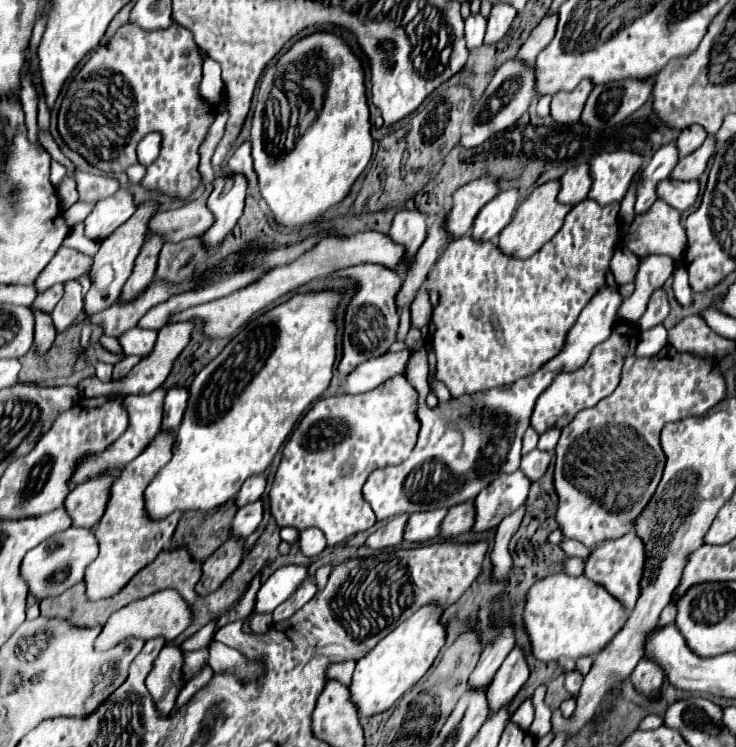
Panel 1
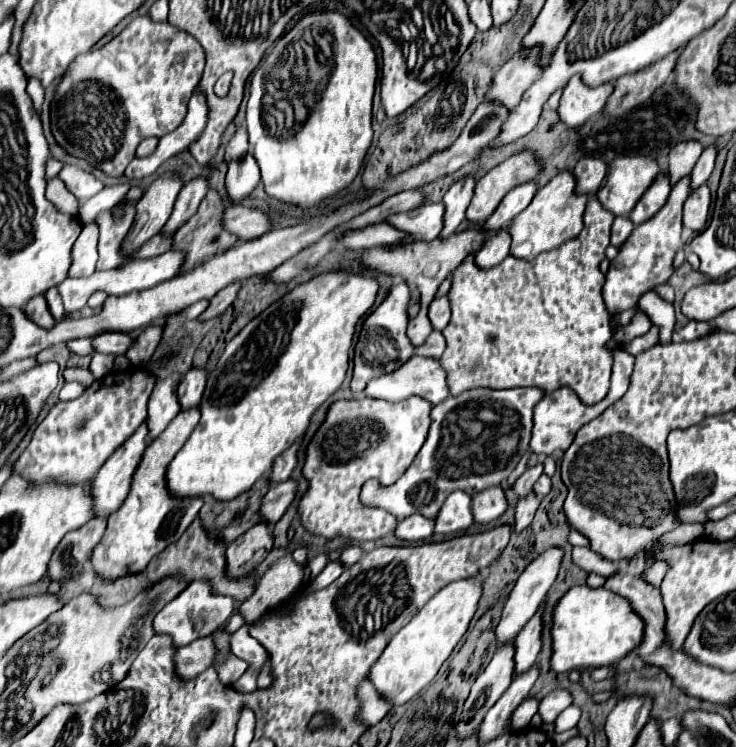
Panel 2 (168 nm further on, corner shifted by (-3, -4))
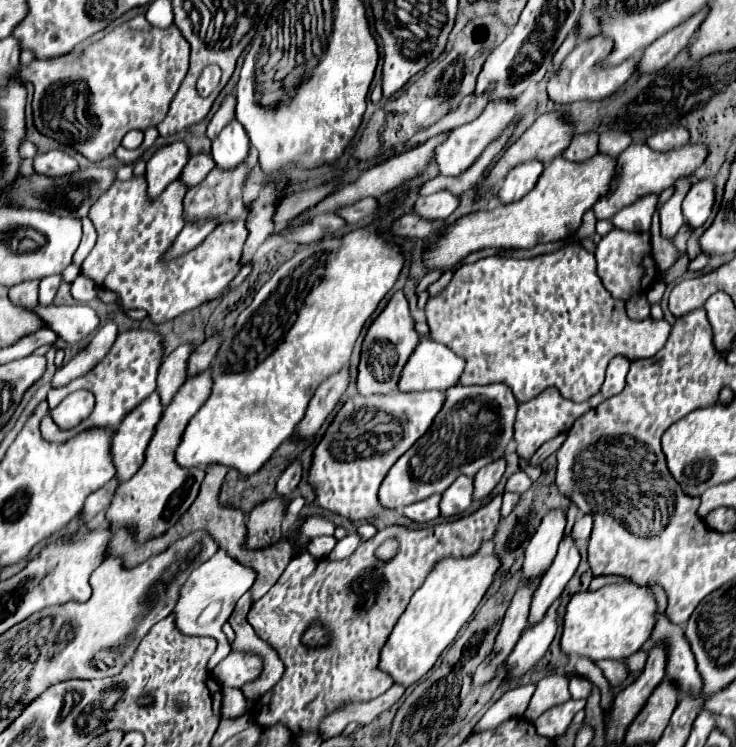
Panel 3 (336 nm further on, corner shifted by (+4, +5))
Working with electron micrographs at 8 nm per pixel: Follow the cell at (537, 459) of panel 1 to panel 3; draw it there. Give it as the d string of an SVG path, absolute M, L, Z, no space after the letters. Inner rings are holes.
M516 472L516 474L512 474L512 476L508 478L504 490L506 490L506 492L518 492L518 494L522 494L522 492L526 492L530 486L532 486L532 480L530 480L524 472Z

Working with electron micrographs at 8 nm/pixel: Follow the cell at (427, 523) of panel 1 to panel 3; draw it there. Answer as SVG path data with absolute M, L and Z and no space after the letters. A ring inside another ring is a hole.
M458 476L452 482L452 488L448 488L442 494L442 502L440 502L440 514L444 518L454 518L460 516L470 504L472 504L472 478L470 476Z

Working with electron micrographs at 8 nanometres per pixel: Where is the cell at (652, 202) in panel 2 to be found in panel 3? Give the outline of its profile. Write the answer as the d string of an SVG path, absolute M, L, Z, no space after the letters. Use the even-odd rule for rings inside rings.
M644 196L636 204L622 208L610 222L618 230L626 232L648 232L652 224L652 216L658 206L658 196Z

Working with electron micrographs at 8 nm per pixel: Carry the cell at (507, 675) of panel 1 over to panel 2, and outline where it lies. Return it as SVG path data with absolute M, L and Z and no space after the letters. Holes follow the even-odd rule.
M543 607L537 611L537 615L523 627L523 631L517 635L517 639L513 641L515 647L515 675L525 673L527 669L531 669L531 665L535 665L537 653L541 649L541 611Z

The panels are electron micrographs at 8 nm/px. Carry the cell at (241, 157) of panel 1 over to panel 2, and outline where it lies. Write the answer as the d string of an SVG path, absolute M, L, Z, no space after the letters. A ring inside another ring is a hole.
M241 125L225 147L225 161L239 161L239 157L243 157L243 153L247 153L247 151L249 151L247 129Z

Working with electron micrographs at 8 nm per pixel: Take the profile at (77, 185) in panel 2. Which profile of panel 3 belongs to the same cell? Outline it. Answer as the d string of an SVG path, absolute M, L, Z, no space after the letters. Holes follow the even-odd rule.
M50 150L46 154L38 154L32 166L34 166L34 172L44 176L64 176L64 174L76 172L78 162L62 150Z

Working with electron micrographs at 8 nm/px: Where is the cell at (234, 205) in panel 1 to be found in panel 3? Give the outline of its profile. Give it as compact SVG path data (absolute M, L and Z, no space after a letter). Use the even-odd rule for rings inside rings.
M232 120L212 142L212 156L216 160L216 166L232 170L246 160L248 148L250 148L248 134L238 124L238 120Z

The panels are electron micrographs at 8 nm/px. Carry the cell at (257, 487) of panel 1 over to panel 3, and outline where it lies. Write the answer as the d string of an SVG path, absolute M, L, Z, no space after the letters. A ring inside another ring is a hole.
M348 366L342 368L340 372L332 374L328 380L324 380L314 398L310 400L308 404L308 410L306 410L306 416L304 420L296 426L296 434L298 436L314 436L320 426L324 424L324 420L328 418L328 414L336 408L336 404L340 402L342 394L346 392L350 384L350 374L348 374Z

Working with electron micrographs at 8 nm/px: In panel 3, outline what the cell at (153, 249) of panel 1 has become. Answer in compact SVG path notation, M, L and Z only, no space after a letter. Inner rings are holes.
M196 154L196 156L192 156L192 158L188 160L186 168L182 170L180 180L182 180L184 184L188 184L188 186L196 186L196 184L200 184L200 182L208 176L208 172L210 172L214 166L216 166L216 162L212 160L210 154Z

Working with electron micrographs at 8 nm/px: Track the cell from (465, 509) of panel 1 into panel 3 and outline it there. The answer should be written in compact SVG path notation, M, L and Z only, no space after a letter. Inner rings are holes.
M504 458L494 460L492 464L480 468L480 472L474 476L474 500L490 496L490 492L494 490L494 486L500 482L500 478L504 474L504 468L506 468Z

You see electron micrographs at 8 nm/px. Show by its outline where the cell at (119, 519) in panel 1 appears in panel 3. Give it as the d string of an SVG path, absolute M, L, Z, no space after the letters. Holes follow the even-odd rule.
M206 368L204 372L188 378L172 402L166 406L164 416L160 420L160 426L156 428L156 436L152 438L146 460L140 466L140 470L126 482L122 482L112 498L112 504L106 512L112 526L124 524L132 526L136 530L136 540L146 542L154 536L164 534L168 528L172 528L178 518L190 508L190 504L198 496L198 488L204 480L204 468L184 468L174 460L174 452L182 440L184 428L190 422L190 418L200 410L200 406L208 400L212 392L212 368Z

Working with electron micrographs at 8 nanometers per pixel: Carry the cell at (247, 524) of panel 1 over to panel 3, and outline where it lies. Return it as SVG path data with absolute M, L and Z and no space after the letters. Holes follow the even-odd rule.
M292 462L292 464L282 472L282 476L278 478L276 494L280 494L280 496L286 498L286 496L298 486L300 478L302 478L302 464L300 464L300 462Z

